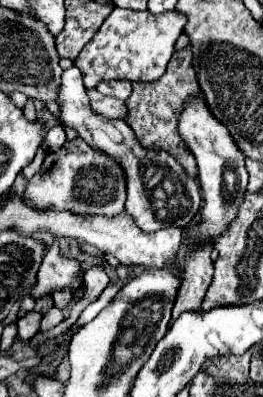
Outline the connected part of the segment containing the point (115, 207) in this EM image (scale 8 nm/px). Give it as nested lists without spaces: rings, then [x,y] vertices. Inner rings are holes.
[[[78,137],[74,141],[66,141],[66,145],[62,149],[46,155],[40,173],[30,179],[24,197],[28,197],[30,201],[34,201],[40,209],[70,211],[70,213],[76,213],[76,215],[108,215],[110,217],[110,215],[116,215],[116,213],[120,213],[124,209],[124,197],[126,197],[124,175],[120,173],[120,165],[116,165],[116,161],[112,157],[108,157],[105,153],[92,149],[81,137]],[[91,168],[95,168],[99,172],[108,173],[116,181],[116,191],[114,191],[112,199],[108,199],[104,203],[94,203],[94,205],[104,205],[104,207],[84,207],[86,203],[83,203],[80,194],[76,193],[75,179],[78,178],[82,169],[89,170]],[[72,205],[82,205],[82,207],[72,207]]]

